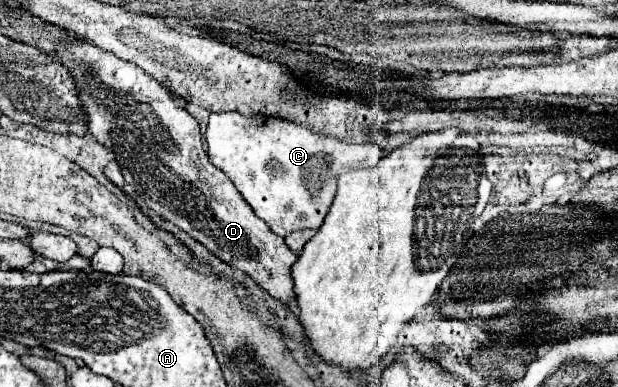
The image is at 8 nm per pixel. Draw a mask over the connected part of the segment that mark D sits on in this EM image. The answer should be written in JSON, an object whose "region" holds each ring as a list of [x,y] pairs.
{"region":[[[87,40],[63,44],[51,58],[71,72],[87,116],[87,130],[113,150],[125,182],[135,188],[145,204],[289,306],[295,300],[291,266],[297,254],[287,248],[283,238],[273,236],[271,228],[253,214],[233,188],[233,182],[209,162],[201,148],[199,122],[185,108],[179,108],[155,78]]]}

